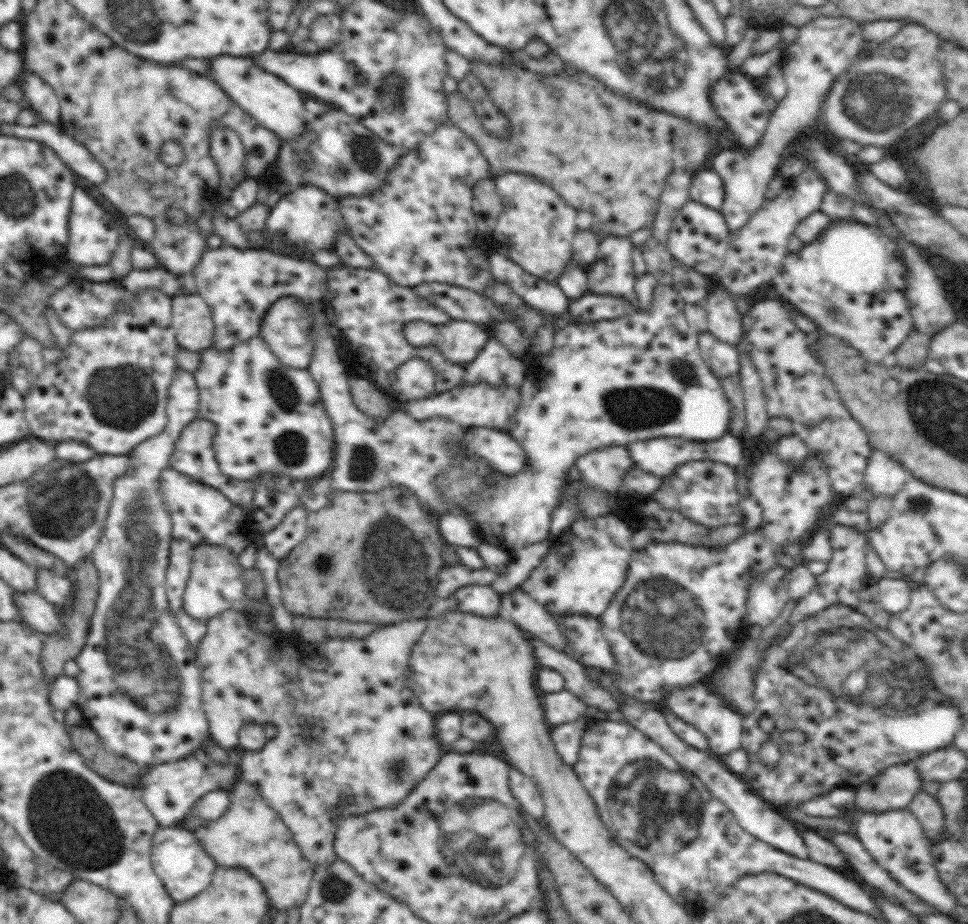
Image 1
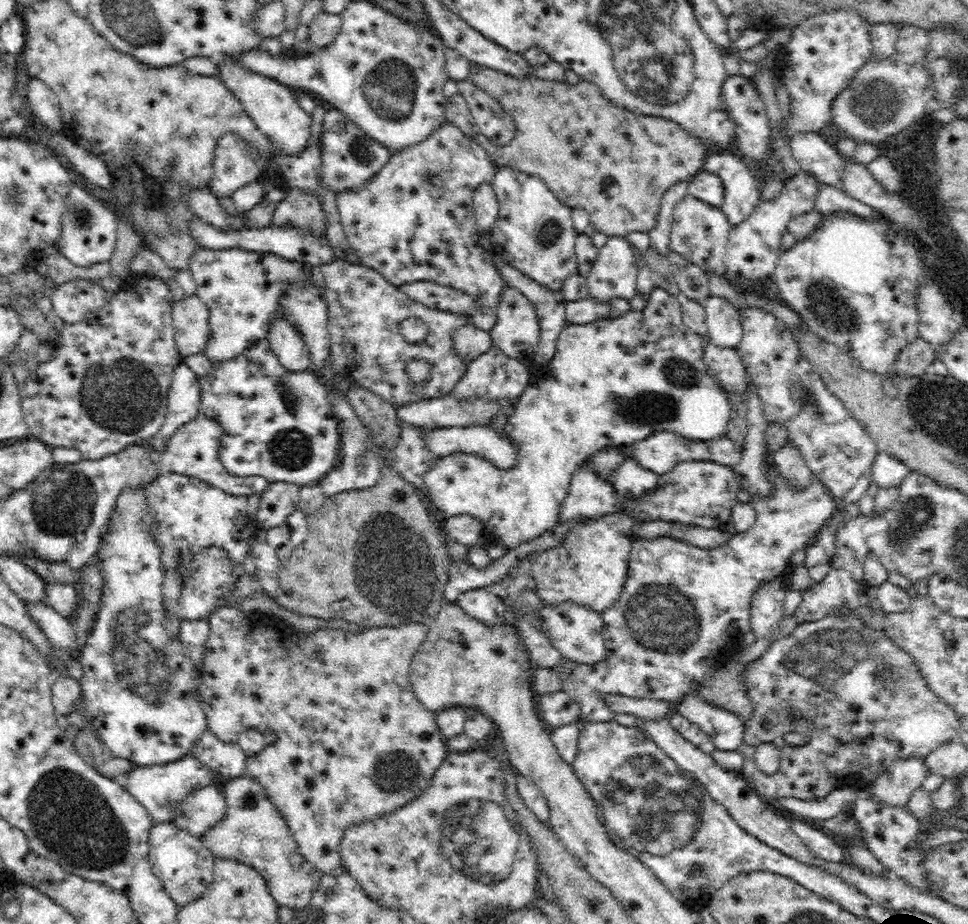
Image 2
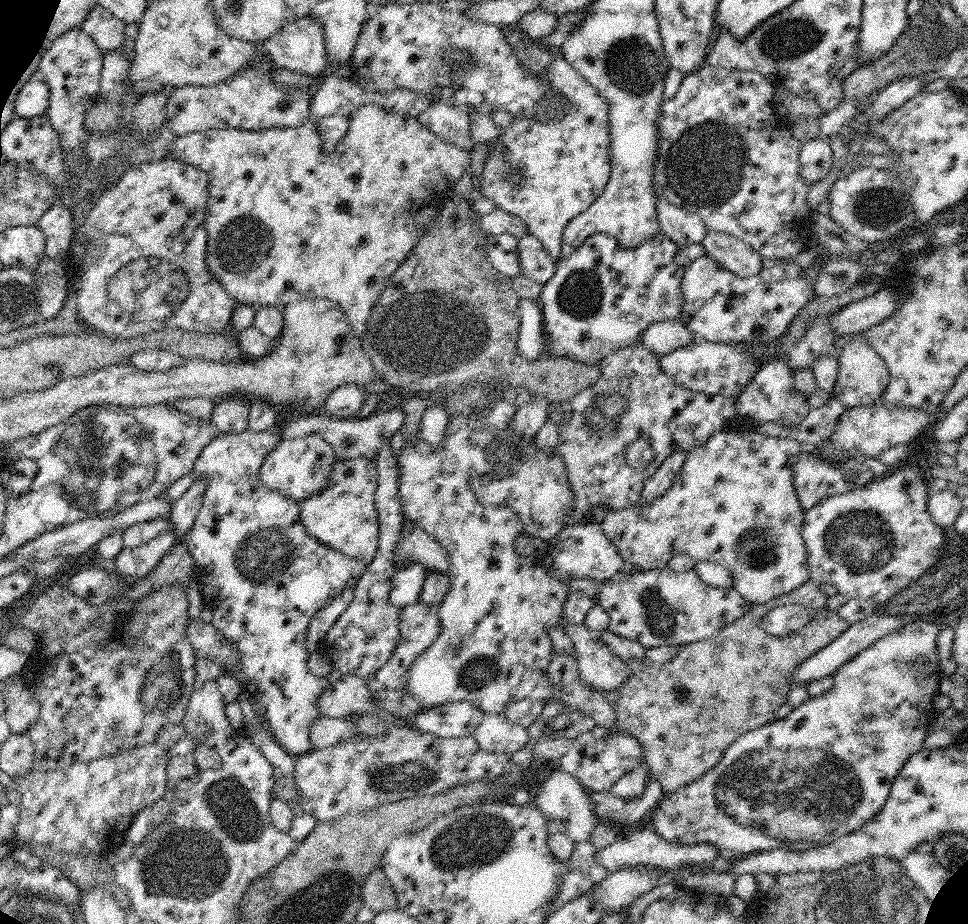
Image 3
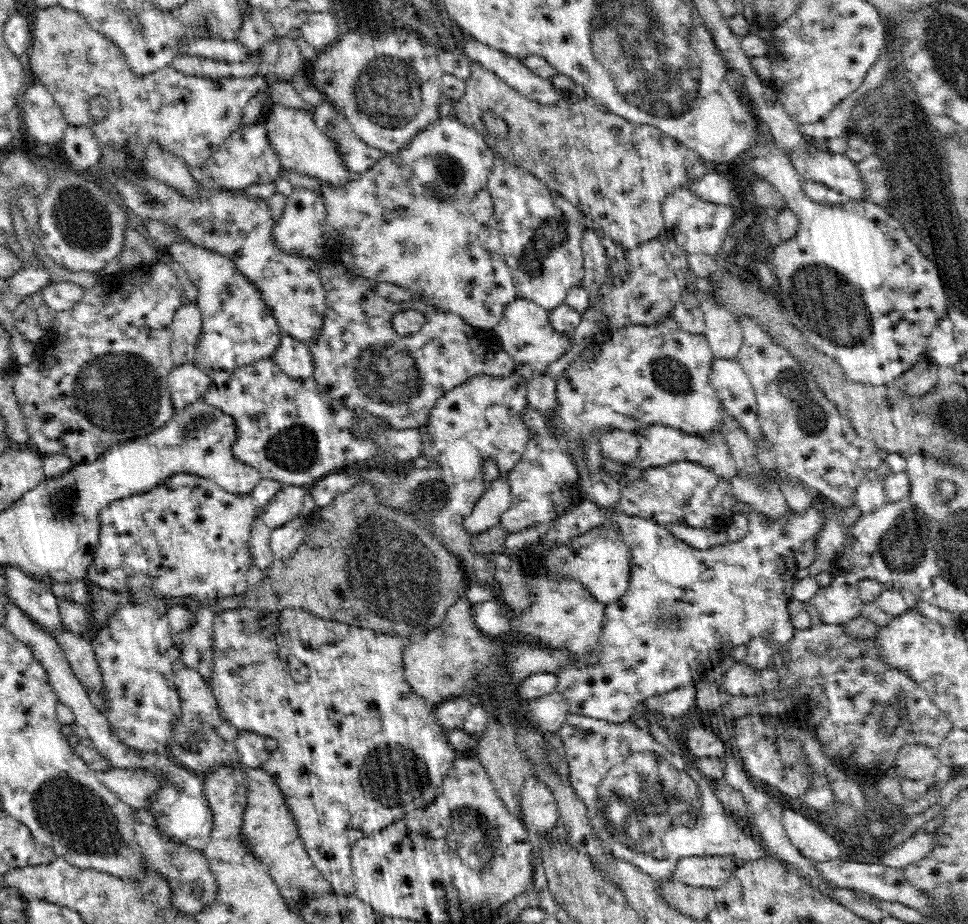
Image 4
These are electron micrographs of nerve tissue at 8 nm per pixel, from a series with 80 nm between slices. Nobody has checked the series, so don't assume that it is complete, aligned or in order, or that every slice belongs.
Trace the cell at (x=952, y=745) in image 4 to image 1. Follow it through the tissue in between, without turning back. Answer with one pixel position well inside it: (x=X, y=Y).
(x=947, y=764)

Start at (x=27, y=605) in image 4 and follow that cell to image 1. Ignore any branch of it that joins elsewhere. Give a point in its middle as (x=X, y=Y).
(x=22, y=577)

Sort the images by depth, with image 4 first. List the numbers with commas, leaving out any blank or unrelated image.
4, 3, 2, 1

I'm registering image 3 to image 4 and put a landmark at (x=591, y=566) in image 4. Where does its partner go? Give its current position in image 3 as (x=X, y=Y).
(x=344, y=512)

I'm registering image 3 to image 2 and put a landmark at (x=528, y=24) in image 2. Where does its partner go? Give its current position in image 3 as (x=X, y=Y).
(x=858, y=694)

